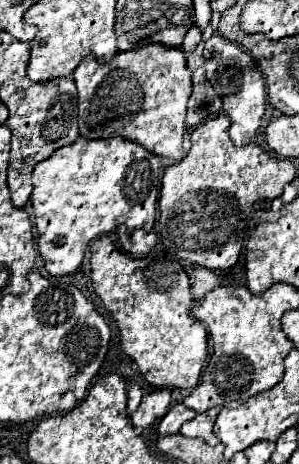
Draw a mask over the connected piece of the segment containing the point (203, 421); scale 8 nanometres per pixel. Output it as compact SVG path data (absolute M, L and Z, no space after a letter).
M211 408L207 412L203 412L203 414L197 414L193 420L189 420L189 422L185 422L181 426L181 434L187 436L187 438L203 438L211 446L219 444L219 440L213 434L213 422L215 422L219 410L221 408Z

